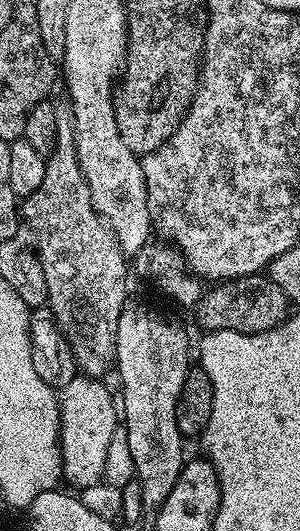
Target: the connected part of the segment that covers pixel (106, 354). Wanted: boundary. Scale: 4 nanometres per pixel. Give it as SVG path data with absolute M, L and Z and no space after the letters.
M56 108L55 114L55 149L46 154L45 179L41 187L22 202L21 217L35 232L35 244L45 271L47 305L69 343L76 366L88 377L102 378L103 372L115 363L117 323L129 301L129 261L91 202L77 159L70 108Z

